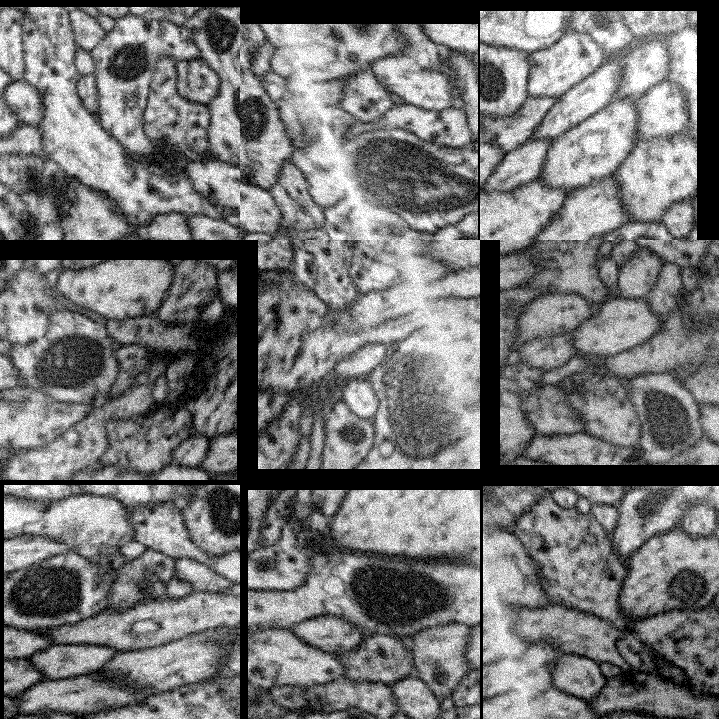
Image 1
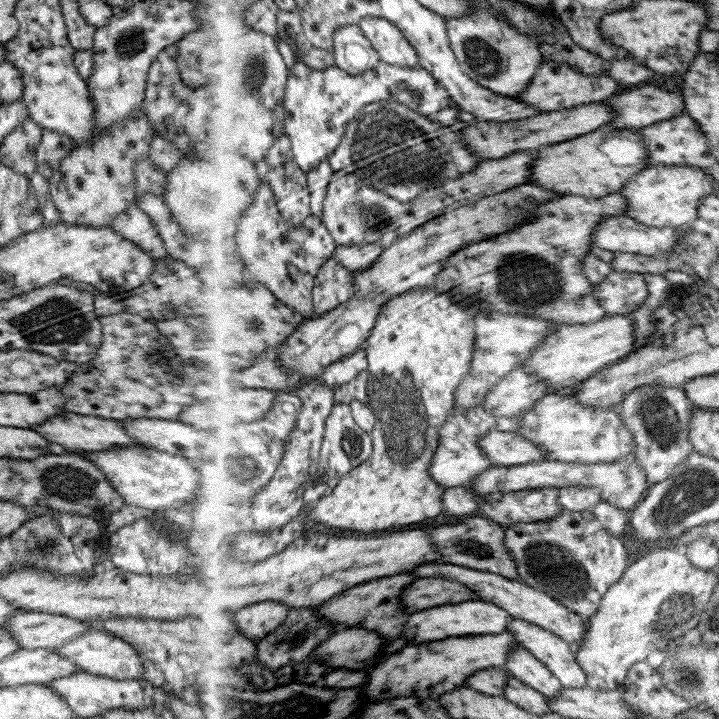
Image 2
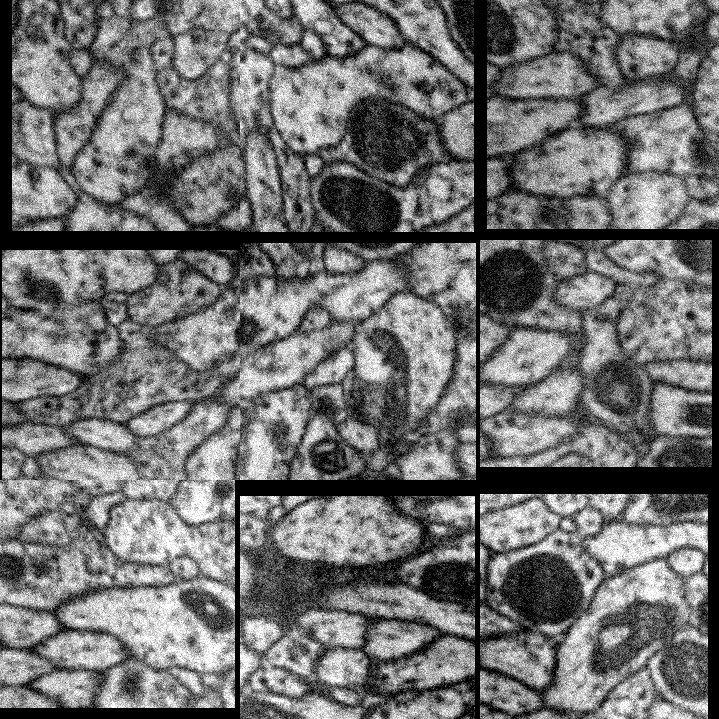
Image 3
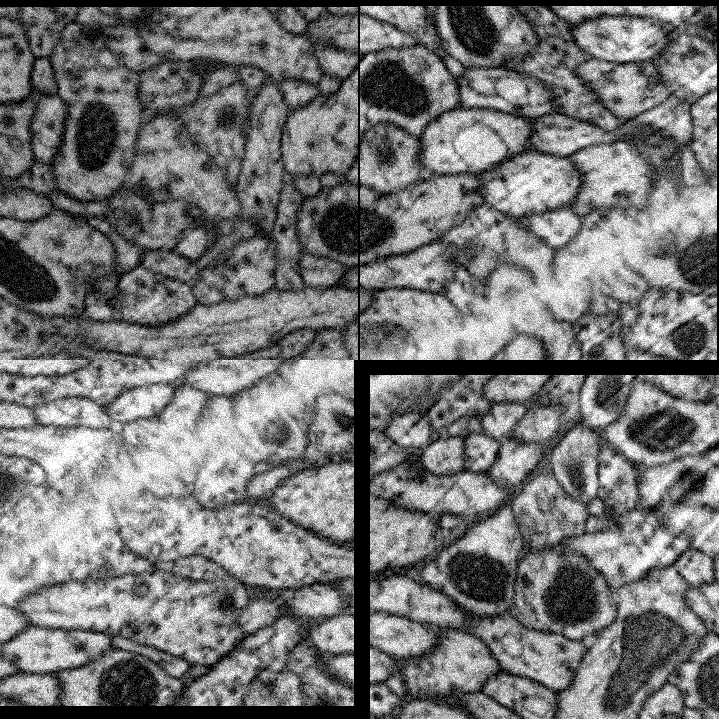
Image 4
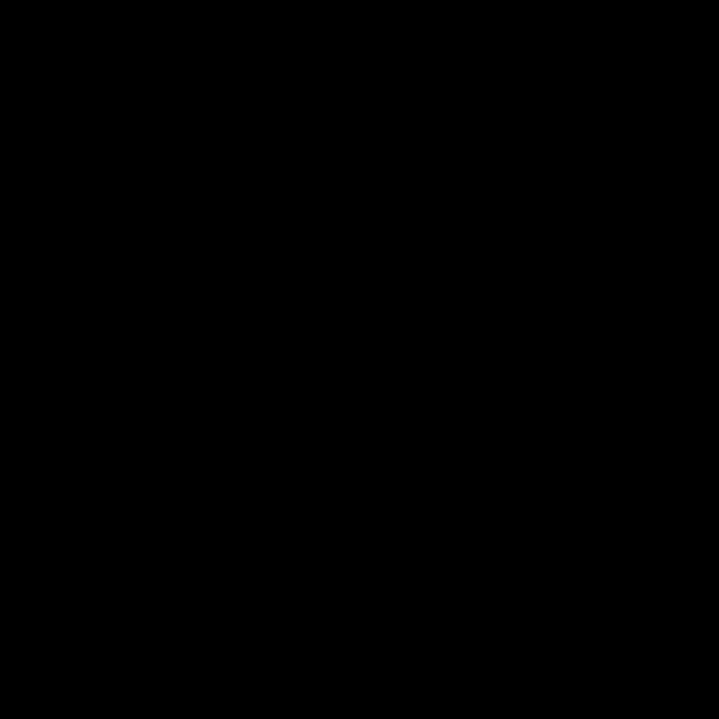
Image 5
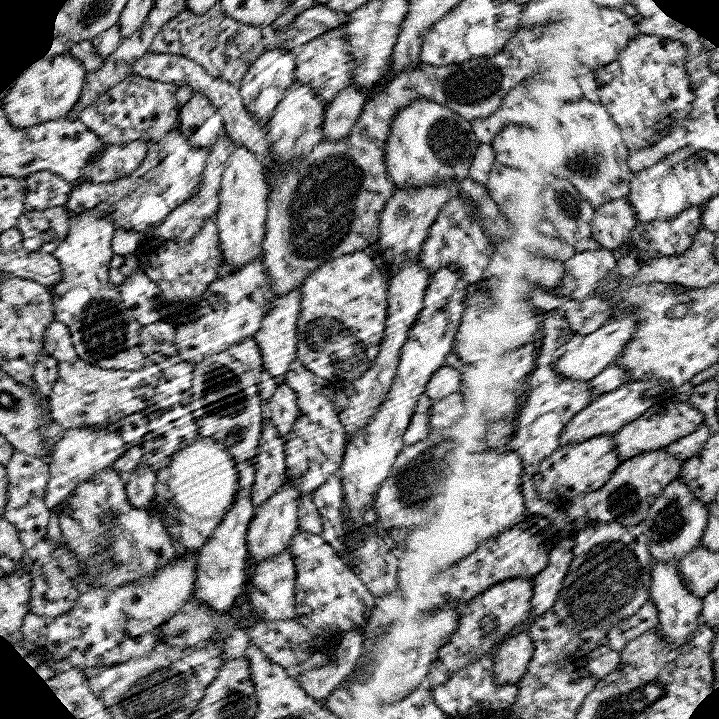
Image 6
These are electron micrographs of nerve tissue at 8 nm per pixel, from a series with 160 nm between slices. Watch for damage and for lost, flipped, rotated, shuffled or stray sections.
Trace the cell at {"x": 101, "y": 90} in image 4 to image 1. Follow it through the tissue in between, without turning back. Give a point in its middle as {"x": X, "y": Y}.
{"x": 87, "y": 222}

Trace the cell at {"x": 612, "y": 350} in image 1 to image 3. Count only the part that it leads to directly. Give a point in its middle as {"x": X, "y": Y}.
{"x": 527, "y": 358}

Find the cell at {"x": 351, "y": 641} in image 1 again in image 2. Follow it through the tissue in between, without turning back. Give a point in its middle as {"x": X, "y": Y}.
{"x": 260, "y": 620}

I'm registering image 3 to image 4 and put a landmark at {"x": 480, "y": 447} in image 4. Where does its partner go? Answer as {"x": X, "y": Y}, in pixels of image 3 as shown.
{"x": 451, "y": 457}

